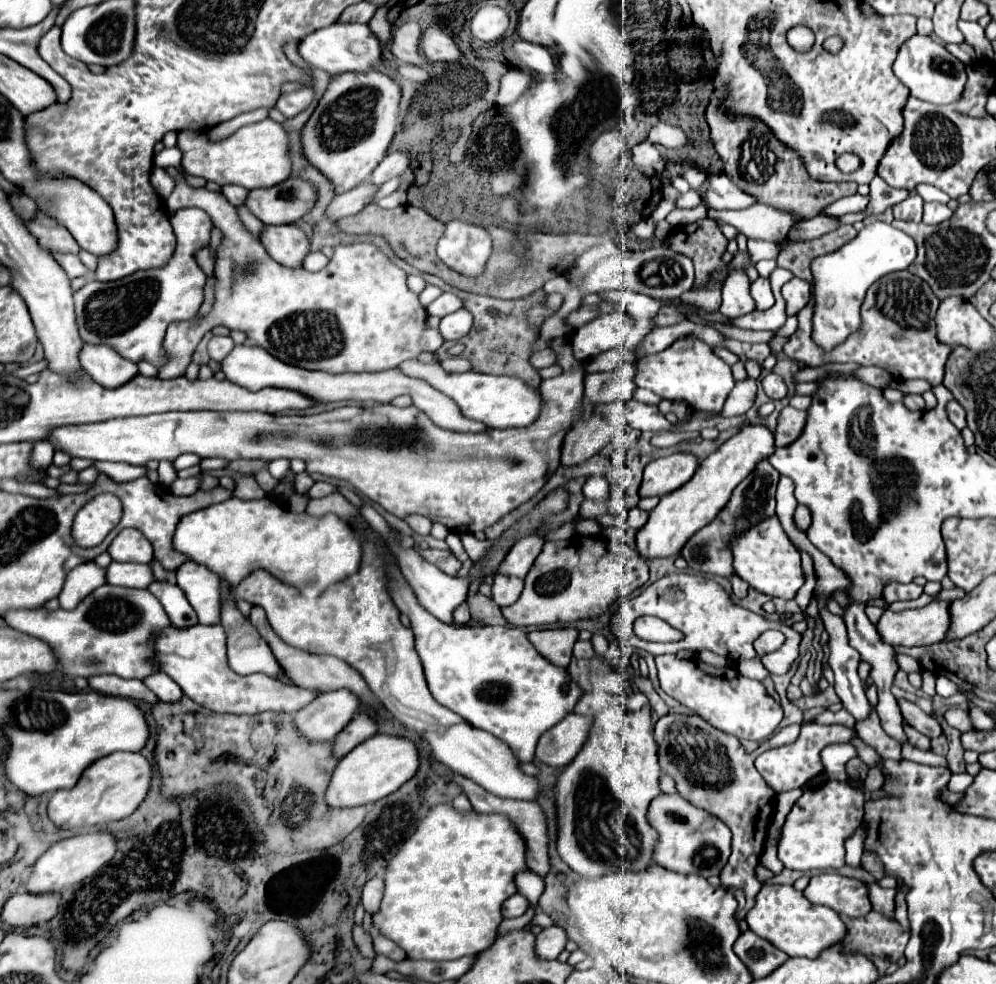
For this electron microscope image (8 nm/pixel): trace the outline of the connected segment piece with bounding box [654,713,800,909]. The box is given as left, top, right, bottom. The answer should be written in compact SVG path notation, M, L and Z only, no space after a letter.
M668 713L666 717L658 719L654 727L660 767L676 781L678 793L692 805L716 815L732 831L732 855L724 865L720 879L722 887L744 889L746 909L750 909L756 893L762 887L756 877L756 865L760 861L760 853L764 851L764 841L776 801L774 791L756 771L754 759L772 747L794 743L798 735L800 725L788 725L772 739L760 743L760 747L748 755L736 737L712 727L708 721L696 715Z

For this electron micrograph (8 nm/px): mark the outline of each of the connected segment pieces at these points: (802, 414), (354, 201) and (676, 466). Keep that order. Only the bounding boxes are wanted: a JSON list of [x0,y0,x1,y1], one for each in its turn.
[[776,407,806,447],[326,183,378,219],[640,453,698,497]]

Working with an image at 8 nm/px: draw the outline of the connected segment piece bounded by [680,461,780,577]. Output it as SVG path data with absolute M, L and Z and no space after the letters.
M762 461L732 493L732 499L728 501L728 505L716 515L716 519L712 523L708 523L708 527L702 527L698 533L694 533L688 543L684 545L684 549L680 551L680 555L686 559L688 567L692 571L698 573L708 573L708 575L722 575L722 577L730 577L734 573L732 569L732 551L730 551L730 541L732 537L748 531L750 527L758 525L760 521L768 519L774 515L776 509L776 485L778 485L780 473L776 473L776 469L768 463Z

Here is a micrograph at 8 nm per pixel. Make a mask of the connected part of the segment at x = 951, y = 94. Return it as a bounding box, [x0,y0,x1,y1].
[894,35,966,105]

